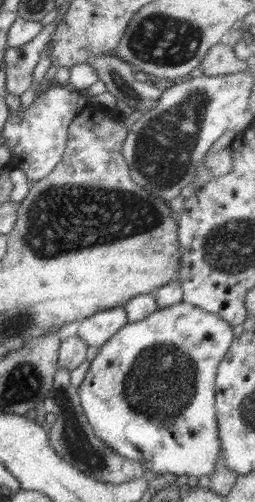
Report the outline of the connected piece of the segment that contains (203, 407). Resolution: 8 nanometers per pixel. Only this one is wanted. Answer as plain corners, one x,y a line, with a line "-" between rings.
184,301
166,308
158,308
141,321
122,326
114,336
110,337
110,340
100,347
98,355
90,363
85,378
79,386
80,402
96,438
106,442
114,452
117,452
123,458
128,458
128,460
136,463
140,462
151,476
175,474
176,476
194,476
198,479
202,476
210,476
214,472
214,466
218,464
220,450
222,450
215,409
215,378
220,361
224,359
232,339
235,337
232,329
233,326
230,326
221,316
206,312

